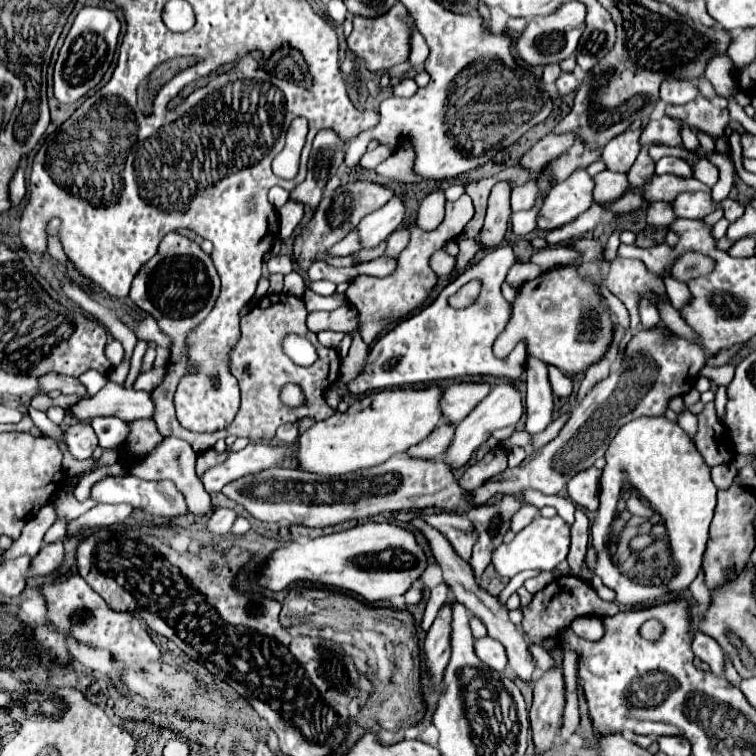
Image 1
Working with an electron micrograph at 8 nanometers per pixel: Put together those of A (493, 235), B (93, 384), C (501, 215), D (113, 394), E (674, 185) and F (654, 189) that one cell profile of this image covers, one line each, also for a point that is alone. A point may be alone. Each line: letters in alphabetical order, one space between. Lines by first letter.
A C
B
D
E F

